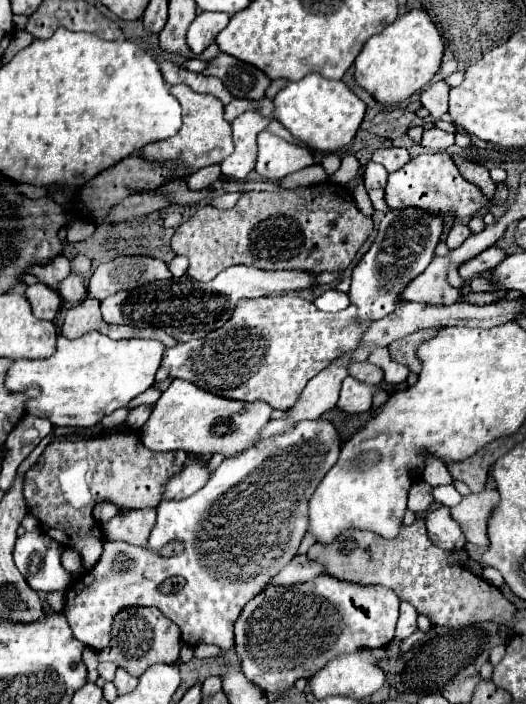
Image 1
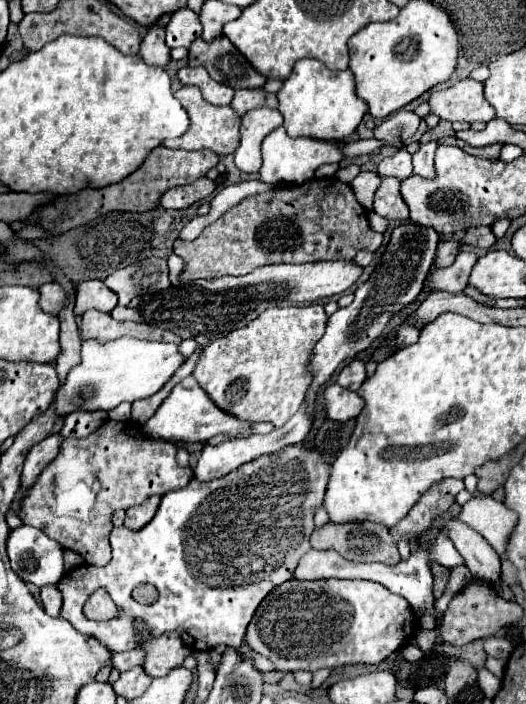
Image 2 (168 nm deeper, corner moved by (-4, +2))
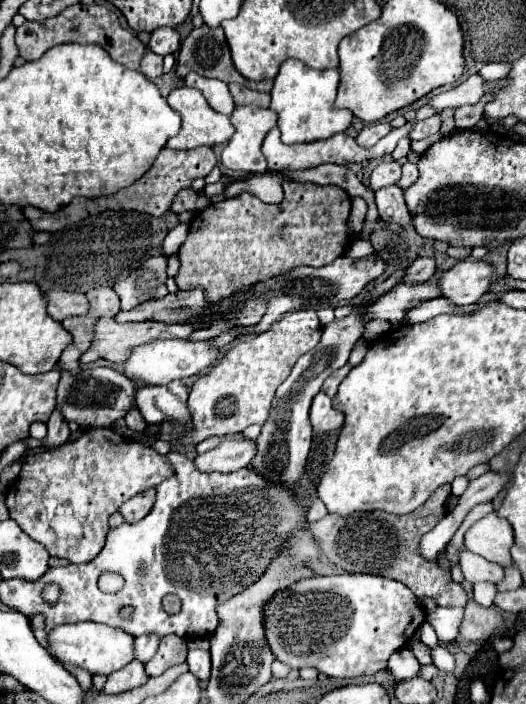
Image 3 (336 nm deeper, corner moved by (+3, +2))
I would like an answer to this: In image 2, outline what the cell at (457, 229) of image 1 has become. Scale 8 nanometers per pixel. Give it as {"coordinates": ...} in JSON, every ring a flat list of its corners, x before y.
{"coordinates":[[455,239,441,241,437,247,437,253,435,253,435,265,437,267,449,267,457,257,459,247,461,247,461,241,455,241]]}

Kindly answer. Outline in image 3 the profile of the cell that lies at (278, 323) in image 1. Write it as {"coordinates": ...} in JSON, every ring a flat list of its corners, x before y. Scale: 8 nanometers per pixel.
{"coordinates":[[302,309,284,313,266,333,240,339,212,365,206,375,200,375,194,381,188,399,192,429,186,433,184,443,196,445,212,435,234,435,252,423,264,425,278,385,288,377,292,363,320,341,320,333,322,325,316,311]]}

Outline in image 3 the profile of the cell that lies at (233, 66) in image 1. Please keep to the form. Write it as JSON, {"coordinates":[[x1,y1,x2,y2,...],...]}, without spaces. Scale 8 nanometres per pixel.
{"coordinates":[[202,25,198,29,192,29,190,35,182,41,176,59,176,73,184,77,188,71,220,79,226,85,246,83,246,79,238,73,238,69,232,63,230,47,220,27,210,29]]}

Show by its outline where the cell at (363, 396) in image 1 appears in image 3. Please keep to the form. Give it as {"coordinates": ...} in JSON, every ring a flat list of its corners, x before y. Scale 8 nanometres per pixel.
{"coordinates":[[318,393,312,401,310,407,310,421,314,427,314,433,326,433,326,431,334,431,340,429,344,423,344,413,338,411,332,405,332,399,326,393]]}

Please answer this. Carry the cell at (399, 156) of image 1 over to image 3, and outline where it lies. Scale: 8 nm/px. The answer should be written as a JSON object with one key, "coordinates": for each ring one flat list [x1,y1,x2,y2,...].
{"coordinates":[[384,161,380,165,376,165,376,169,370,175,370,187,374,191,386,187,386,185,394,185,400,181,400,163,398,161]]}

